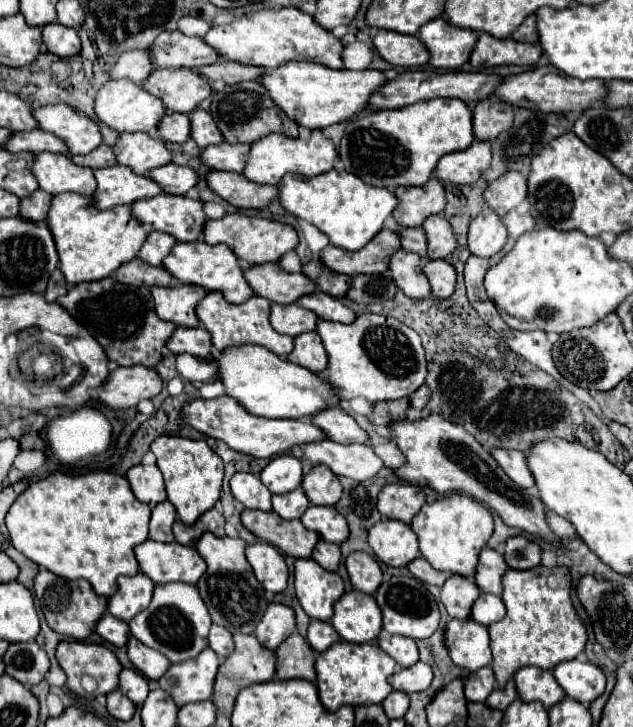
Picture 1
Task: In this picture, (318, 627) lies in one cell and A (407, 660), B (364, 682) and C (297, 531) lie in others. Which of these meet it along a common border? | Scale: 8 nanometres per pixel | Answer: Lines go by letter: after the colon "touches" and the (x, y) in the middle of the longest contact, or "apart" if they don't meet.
A: apart
B: touches (329, 647)
C: apart

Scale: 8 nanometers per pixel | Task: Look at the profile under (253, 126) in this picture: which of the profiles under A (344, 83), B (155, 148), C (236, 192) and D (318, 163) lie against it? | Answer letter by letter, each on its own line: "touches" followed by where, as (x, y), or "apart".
A: touches (275, 104)
B: apart
C: apart
D: touches (274, 132)

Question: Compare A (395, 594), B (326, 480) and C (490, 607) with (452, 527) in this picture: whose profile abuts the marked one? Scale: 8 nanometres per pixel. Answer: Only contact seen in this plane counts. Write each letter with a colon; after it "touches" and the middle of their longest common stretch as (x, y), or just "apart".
A: apart
B: apart
C: apart

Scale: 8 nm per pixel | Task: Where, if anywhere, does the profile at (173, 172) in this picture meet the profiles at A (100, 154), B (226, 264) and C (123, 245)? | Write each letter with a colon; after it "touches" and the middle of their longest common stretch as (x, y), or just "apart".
A: apart
B: apart
C: apart

